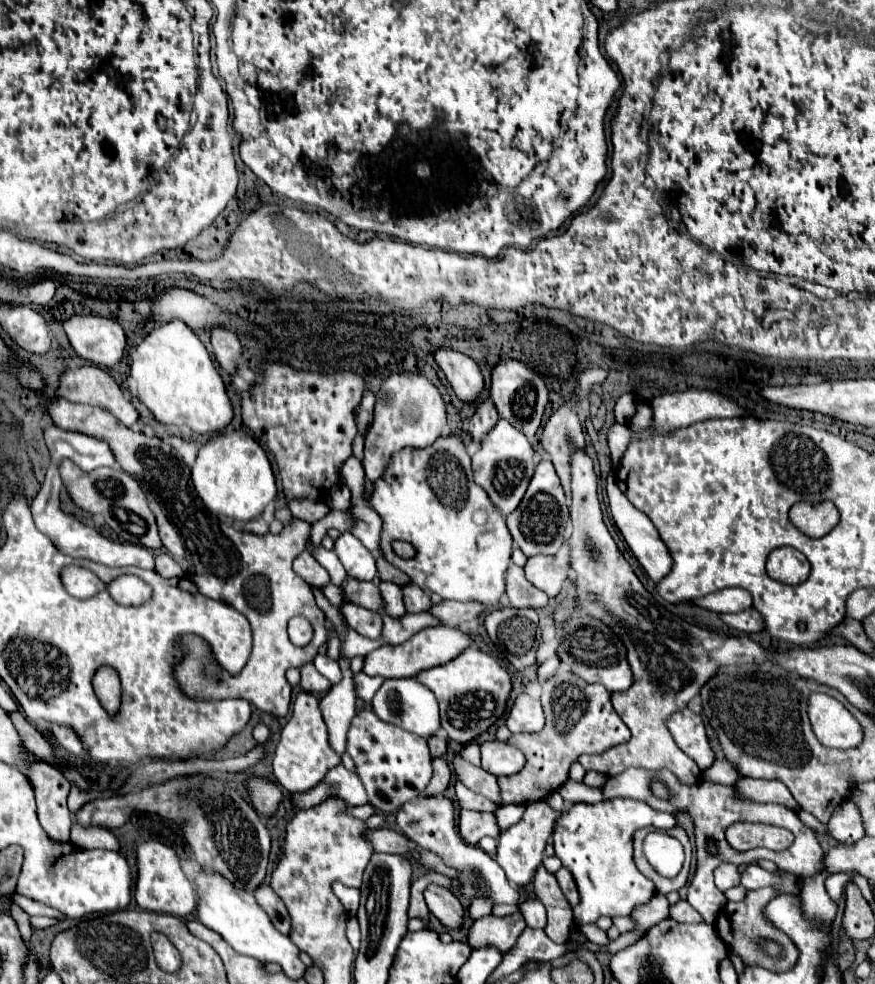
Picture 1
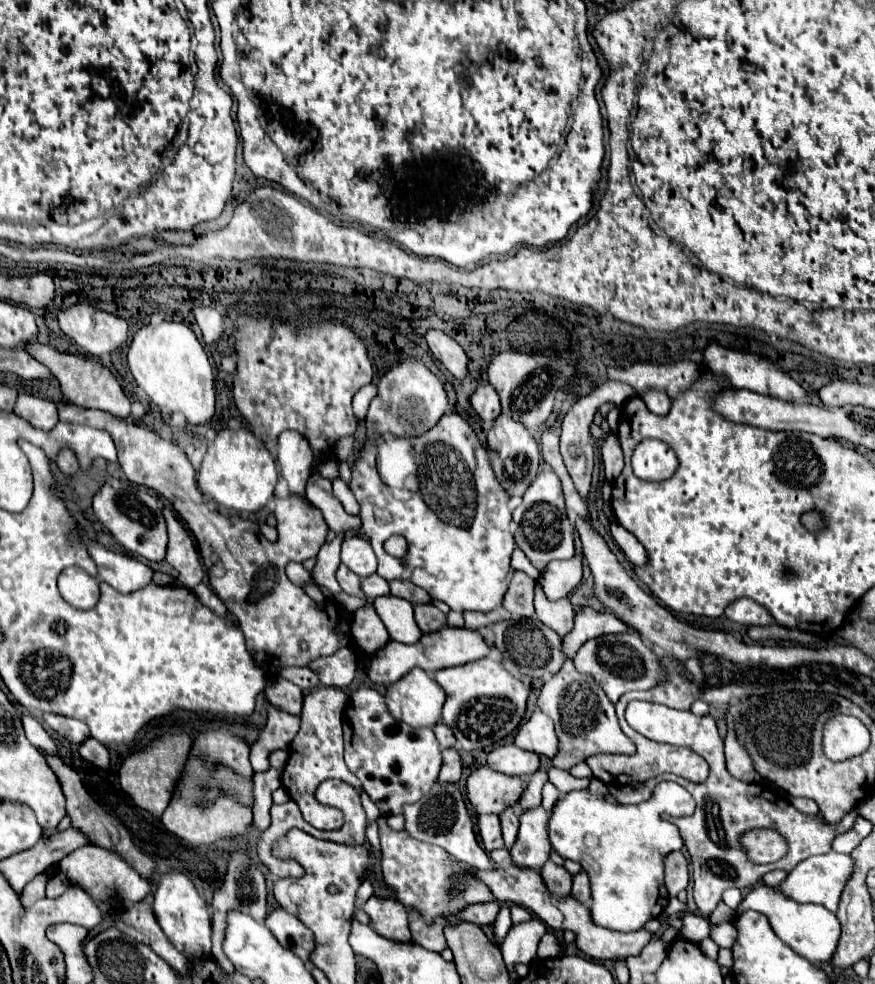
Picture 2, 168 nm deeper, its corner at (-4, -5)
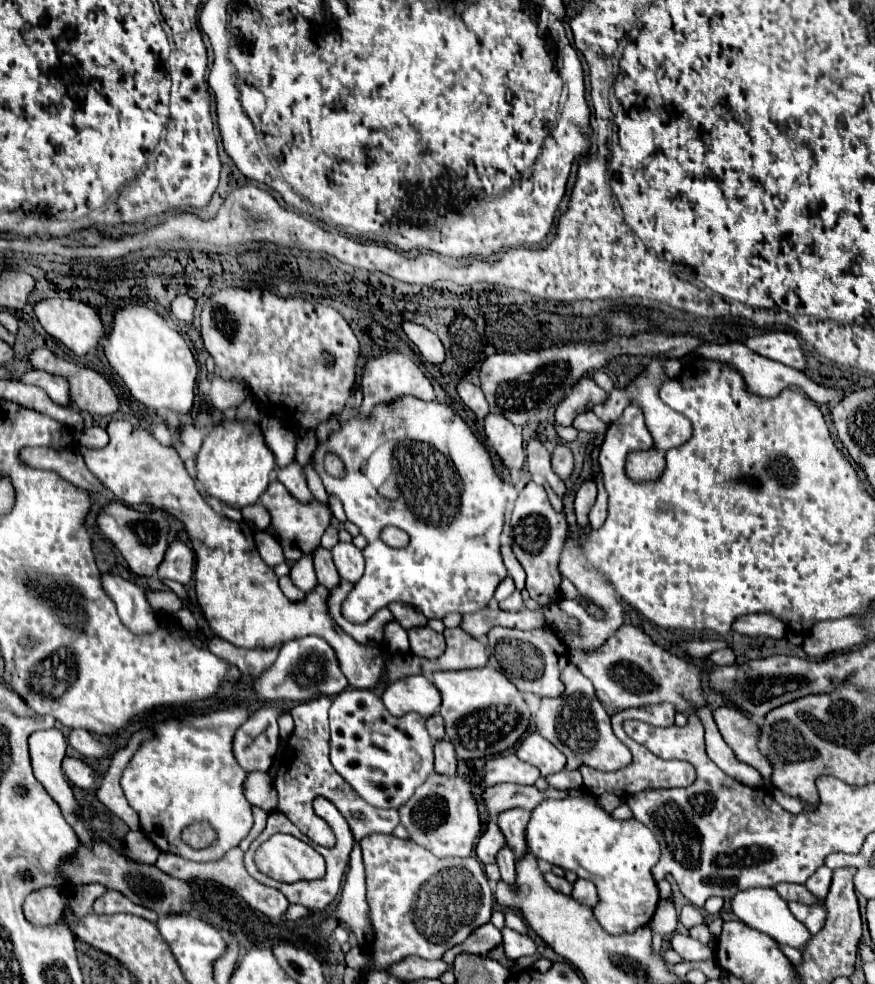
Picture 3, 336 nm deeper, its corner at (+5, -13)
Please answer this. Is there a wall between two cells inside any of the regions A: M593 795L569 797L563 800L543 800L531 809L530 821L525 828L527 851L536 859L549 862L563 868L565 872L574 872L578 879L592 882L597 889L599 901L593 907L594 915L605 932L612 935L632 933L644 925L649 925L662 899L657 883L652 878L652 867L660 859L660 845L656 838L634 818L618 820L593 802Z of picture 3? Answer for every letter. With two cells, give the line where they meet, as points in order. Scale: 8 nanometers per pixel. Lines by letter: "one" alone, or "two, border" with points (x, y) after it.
A: one

